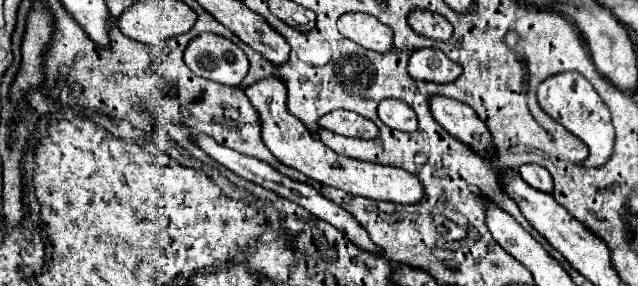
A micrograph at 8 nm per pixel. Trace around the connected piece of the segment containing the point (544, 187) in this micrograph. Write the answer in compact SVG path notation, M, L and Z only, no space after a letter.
M522 164L518 168L520 176L524 178L524 182L528 182L532 188L542 190L542 192L552 192L552 176L546 168L538 166L538 164Z

